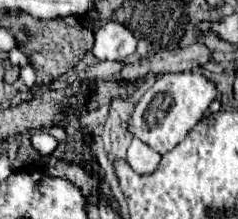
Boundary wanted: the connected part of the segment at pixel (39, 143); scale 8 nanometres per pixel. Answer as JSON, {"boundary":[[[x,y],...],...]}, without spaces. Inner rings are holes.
{"boundary":[[[33,133],[33,137],[31,137],[31,145],[33,145],[41,155],[51,155],[51,153],[57,149],[59,143],[61,143],[61,141],[55,139],[55,137],[49,135],[49,133]]]}

